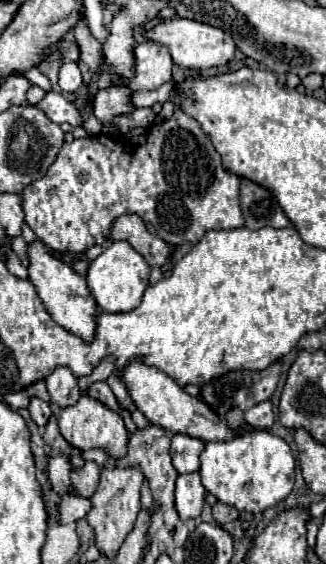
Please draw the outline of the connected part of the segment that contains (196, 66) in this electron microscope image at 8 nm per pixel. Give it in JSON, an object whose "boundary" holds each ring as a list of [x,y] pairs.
{"boundary":[[[174,18],[174,20],[164,20],[158,22],[154,30],[148,30],[146,36],[158,44],[168,46],[174,64],[180,68],[190,68],[190,70],[206,70],[212,66],[226,66],[236,52],[236,44],[230,34],[226,34],[220,28],[214,28],[210,24],[202,24],[196,20],[186,20],[186,18]]]}

